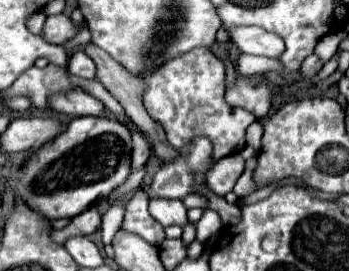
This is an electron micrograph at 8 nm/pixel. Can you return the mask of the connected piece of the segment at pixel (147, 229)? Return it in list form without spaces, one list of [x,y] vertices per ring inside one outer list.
[[[137,189],[133,199],[127,203],[125,207],[125,219],[121,229],[135,233],[139,237],[143,237],[145,241],[149,241],[151,245],[159,245],[165,239],[165,231],[163,227],[149,215],[147,211],[147,203],[149,197],[145,193],[145,189]]]

